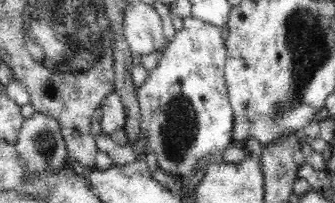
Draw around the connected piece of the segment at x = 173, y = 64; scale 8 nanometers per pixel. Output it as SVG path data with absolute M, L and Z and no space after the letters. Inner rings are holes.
M193 16L183 18L183 28L175 31L171 41L167 42L167 44L164 46L164 49L161 51L161 56L159 56L157 66L148 72L148 76L143 84L141 84L139 88L136 88L136 100L138 102L140 111L140 125L139 134L136 136L135 142L128 140L123 146L119 146L119 144L115 144L115 142L111 140L111 136L105 136L103 133L95 136L95 141L97 142L99 151L106 152L112 159L113 164L119 166L132 165L137 161L145 161L146 156L153 154L153 156L157 158L158 162L157 170L163 173L163 176L167 177L167 180L171 181L171 184L183 186L182 182L187 182L187 180L191 180L191 178L195 176L195 172L197 172L199 164L201 164L203 160L206 161L207 156L213 156L213 154L222 154L225 152L225 150L227 150L227 148L229 148L229 146L234 146L235 116L233 115L232 106L228 95L228 86L226 85L226 78L224 77L224 70L226 68L227 60L226 45L224 40L221 38L221 33L219 33L219 31L220 30L217 29L217 27L213 27Z

